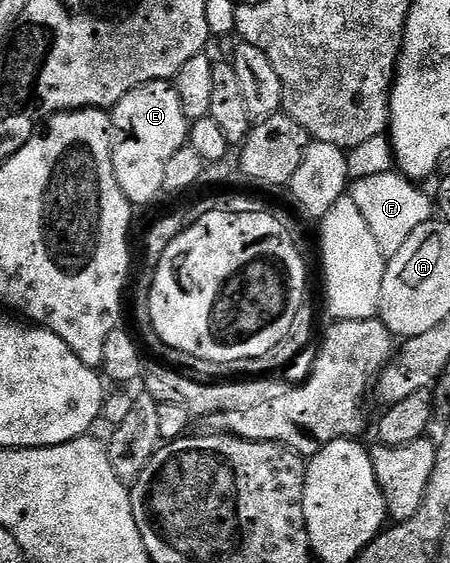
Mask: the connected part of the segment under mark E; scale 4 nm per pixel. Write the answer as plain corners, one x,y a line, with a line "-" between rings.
168,80
147,82
131,90
111,110
113,169
123,194
134,206
149,204
165,192
163,174
175,150
186,147
190,121
179,106
179,94

